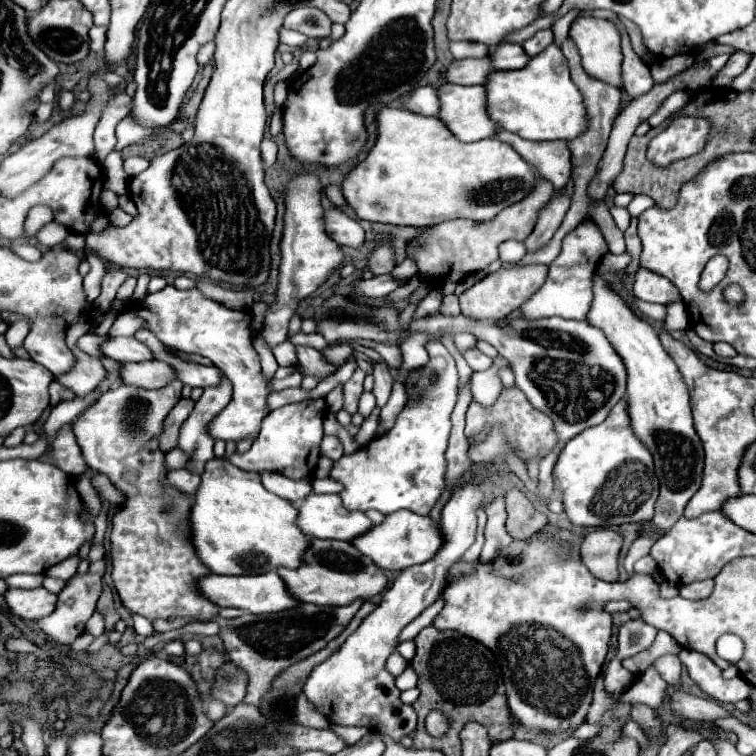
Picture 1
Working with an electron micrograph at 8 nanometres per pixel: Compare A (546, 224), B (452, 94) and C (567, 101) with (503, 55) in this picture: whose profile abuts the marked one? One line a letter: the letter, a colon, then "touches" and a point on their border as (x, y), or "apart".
A: apart
B: apart
C: touches (514, 69)

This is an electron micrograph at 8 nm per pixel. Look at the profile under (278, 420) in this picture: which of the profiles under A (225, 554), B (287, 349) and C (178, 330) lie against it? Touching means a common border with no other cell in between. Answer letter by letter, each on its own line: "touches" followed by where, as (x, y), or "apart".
A: touches (241, 468)
B: apart
C: touches (261, 423)

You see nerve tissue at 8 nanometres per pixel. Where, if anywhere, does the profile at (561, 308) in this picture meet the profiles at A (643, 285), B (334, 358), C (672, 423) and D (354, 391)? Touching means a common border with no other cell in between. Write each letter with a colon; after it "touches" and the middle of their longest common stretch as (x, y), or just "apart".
A: apart
B: apart
C: touches (592, 296)
D: apart

